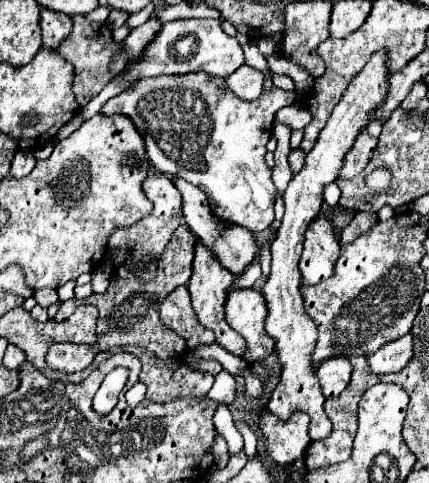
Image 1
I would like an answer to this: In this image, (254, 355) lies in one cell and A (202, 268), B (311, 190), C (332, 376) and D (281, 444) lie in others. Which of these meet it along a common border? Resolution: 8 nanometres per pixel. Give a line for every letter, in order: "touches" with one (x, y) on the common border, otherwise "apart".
A: touches (231, 326)
B: touches (264, 322)
C: apart
D: apart

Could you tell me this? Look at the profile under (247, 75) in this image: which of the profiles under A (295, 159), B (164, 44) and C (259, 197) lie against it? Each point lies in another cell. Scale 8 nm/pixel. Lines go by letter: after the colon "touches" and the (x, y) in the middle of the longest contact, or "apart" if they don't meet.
A: apart
B: touches (234, 70)
C: touches (237, 95)

